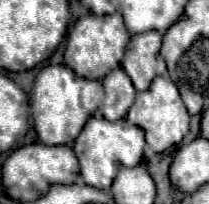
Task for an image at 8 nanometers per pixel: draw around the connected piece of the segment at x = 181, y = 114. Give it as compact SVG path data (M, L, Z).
M155 77L147 91L137 93L137 99L127 115L127 121L145 129L145 141L149 149L155 153L163 153L171 149L173 145L181 143L181 139L189 133L189 113L179 97L177 85L167 77Z

